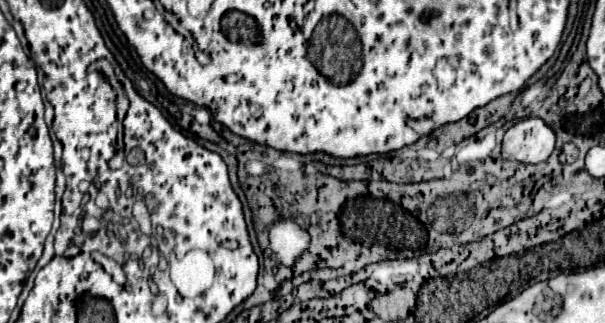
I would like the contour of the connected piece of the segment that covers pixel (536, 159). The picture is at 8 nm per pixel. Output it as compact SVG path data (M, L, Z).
M526 117L516 121L502 141L502 157L516 159L520 163L542 163L550 157L556 143L556 135L542 119Z

